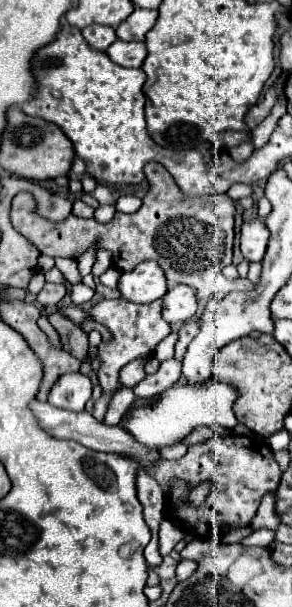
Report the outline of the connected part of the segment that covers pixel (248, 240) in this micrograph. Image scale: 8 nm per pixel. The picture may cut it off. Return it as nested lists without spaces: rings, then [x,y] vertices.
[[[252,219],[242,225],[242,237],[240,237],[240,249],[244,259],[248,261],[262,261],[268,245],[270,231],[266,229],[264,221]]]

